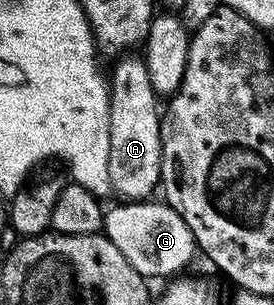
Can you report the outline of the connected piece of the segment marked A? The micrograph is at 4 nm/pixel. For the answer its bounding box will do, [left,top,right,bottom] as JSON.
[107,53,161,201]

